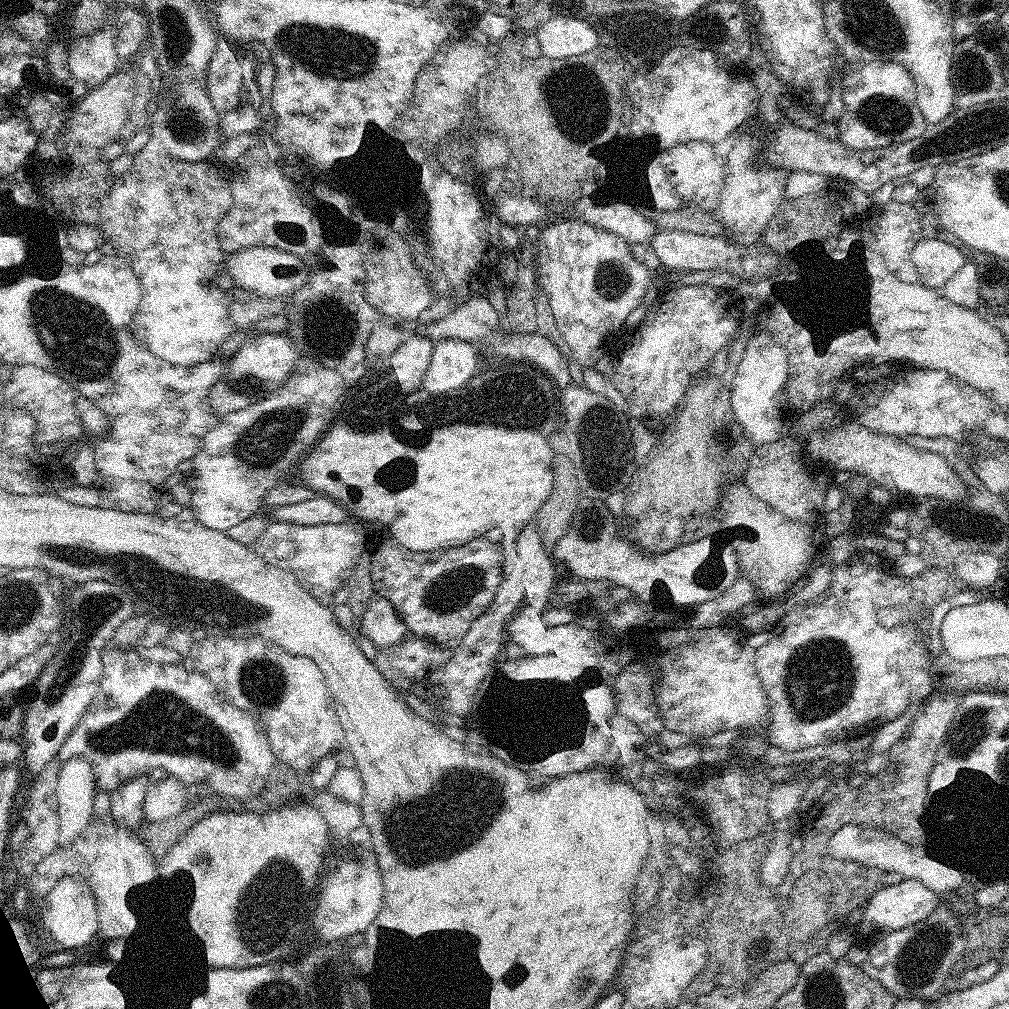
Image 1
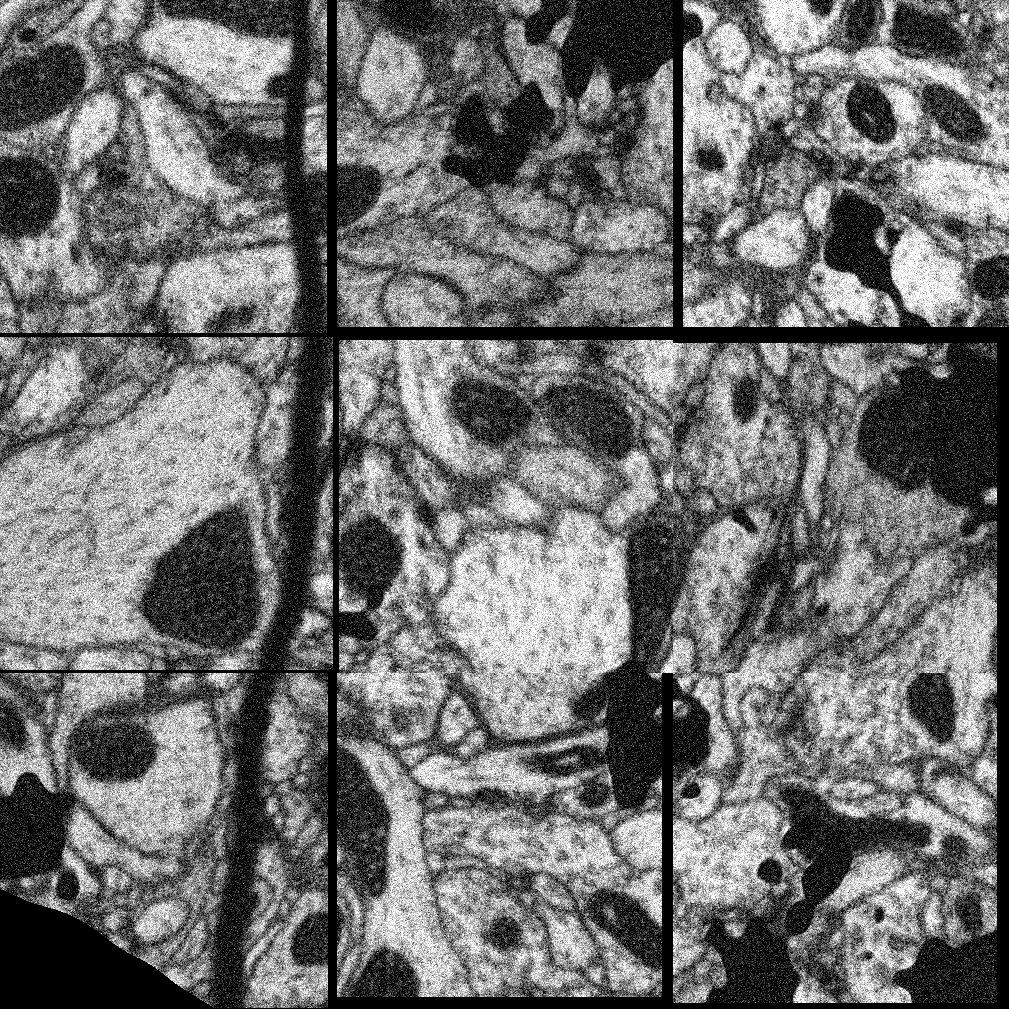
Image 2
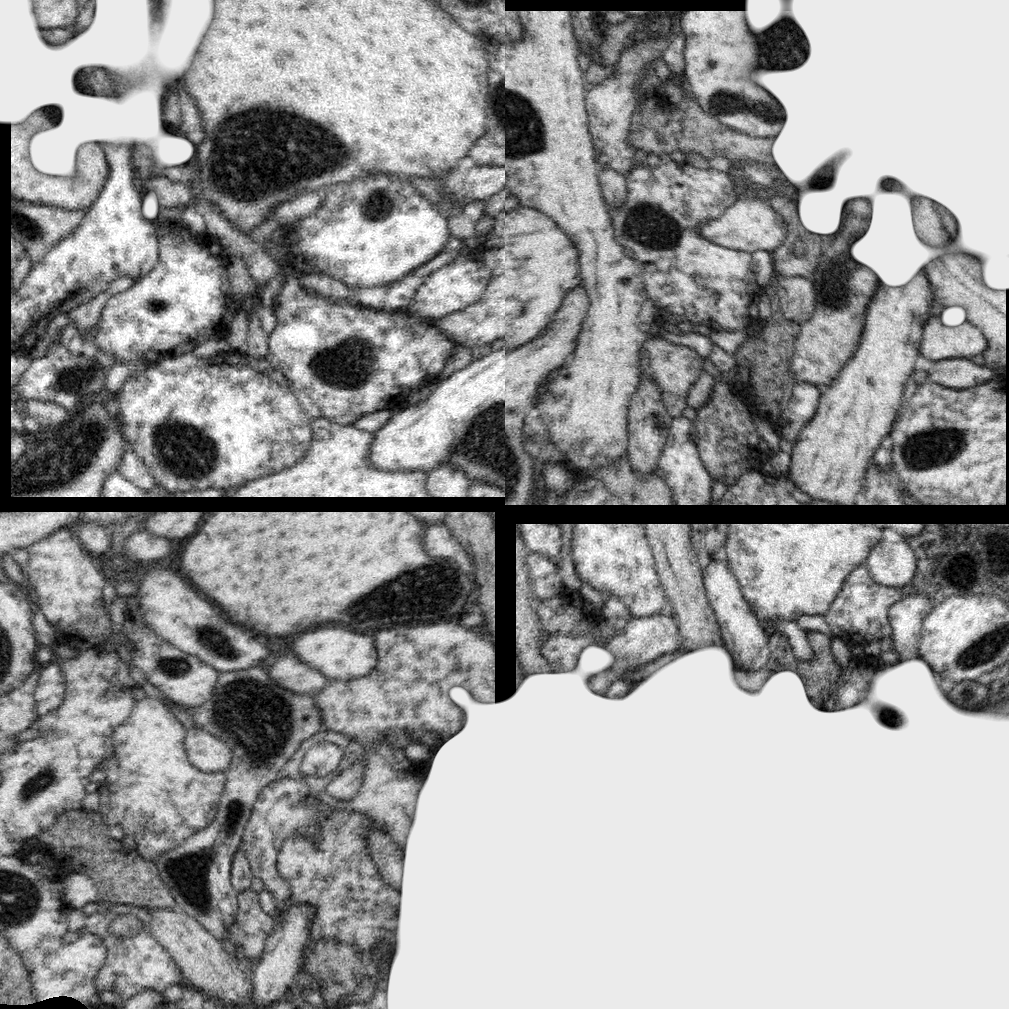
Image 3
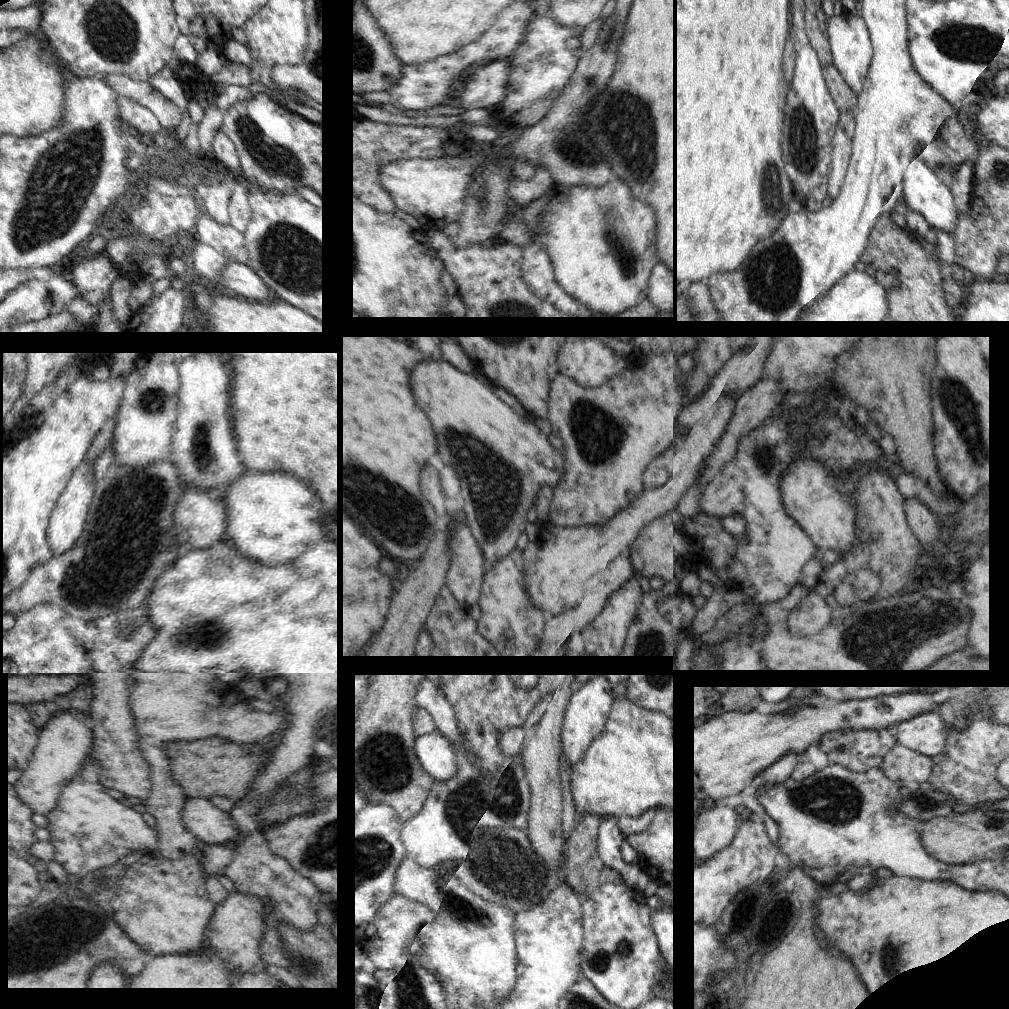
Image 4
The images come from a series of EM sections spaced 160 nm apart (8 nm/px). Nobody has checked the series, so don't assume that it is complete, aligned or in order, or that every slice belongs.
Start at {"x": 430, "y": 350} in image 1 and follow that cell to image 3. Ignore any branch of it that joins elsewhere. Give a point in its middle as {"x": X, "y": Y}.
{"x": 289, "y": 672}

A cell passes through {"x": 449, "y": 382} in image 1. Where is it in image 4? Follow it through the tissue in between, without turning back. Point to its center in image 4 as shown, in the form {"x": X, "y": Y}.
{"x": 277, "y": 513}

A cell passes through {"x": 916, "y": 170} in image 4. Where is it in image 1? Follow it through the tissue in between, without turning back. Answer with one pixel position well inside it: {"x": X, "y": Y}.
{"x": 905, "y": 903}

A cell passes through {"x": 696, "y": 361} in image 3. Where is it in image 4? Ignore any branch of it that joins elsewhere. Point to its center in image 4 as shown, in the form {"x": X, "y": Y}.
{"x": 667, "y": 547}

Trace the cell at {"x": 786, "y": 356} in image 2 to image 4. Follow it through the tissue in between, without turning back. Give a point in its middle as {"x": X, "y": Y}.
{"x": 435, "y": 753}

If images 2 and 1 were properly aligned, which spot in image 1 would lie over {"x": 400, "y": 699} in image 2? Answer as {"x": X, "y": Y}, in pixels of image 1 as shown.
{"x": 299, "y": 552}

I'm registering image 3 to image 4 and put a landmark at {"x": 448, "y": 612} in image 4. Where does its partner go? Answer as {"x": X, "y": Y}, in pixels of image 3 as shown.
{"x": 554, "y": 615}

